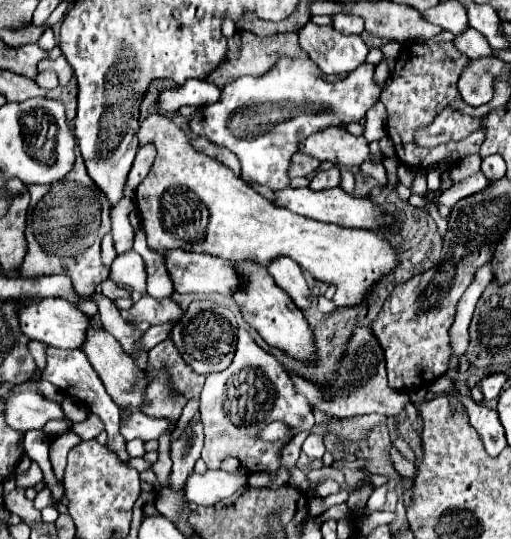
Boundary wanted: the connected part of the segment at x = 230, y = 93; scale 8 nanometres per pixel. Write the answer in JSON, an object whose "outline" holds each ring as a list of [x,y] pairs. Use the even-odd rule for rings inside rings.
{"outline":[[[282,59],[270,73],[262,77],[238,77],[238,81],[222,87],[222,97],[218,103],[196,111],[196,115],[190,119],[192,135],[206,137],[216,145],[234,151],[242,163],[244,181],[254,181],[270,189],[282,189],[290,183],[286,171],[290,157],[298,151],[298,141],[330,125],[348,125],[352,121],[360,121],[366,115],[366,109],[374,105],[380,95],[380,89],[374,83],[374,65],[364,63],[346,79],[340,79],[336,83],[326,83],[320,73],[322,71],[312,59]]]}

